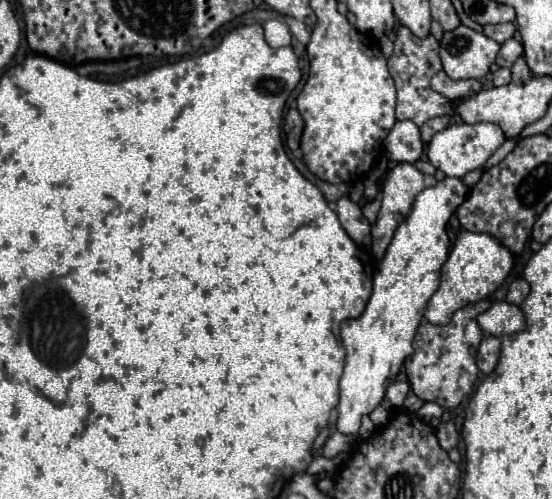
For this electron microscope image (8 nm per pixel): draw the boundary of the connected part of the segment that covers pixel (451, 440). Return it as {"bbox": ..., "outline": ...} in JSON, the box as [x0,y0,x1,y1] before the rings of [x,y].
{"bbox":[435,423,458,451],"outline":[[[440,423],[435,429],[436,437],[439,445],[444,451],[450,451],[452,447],[458,445],[458,430],[454,427],[454,423]]]}

